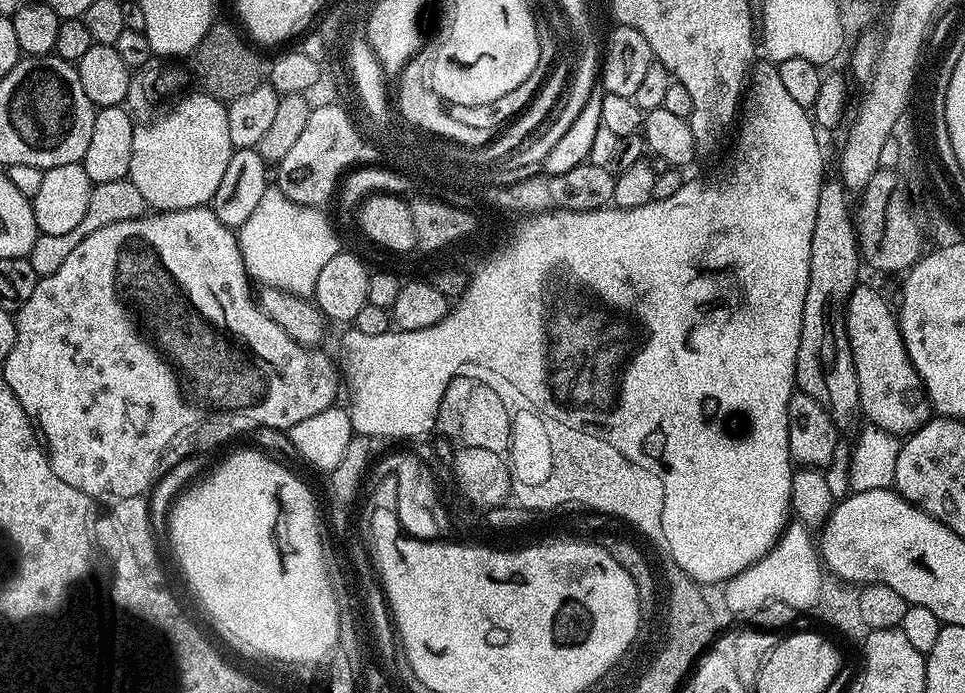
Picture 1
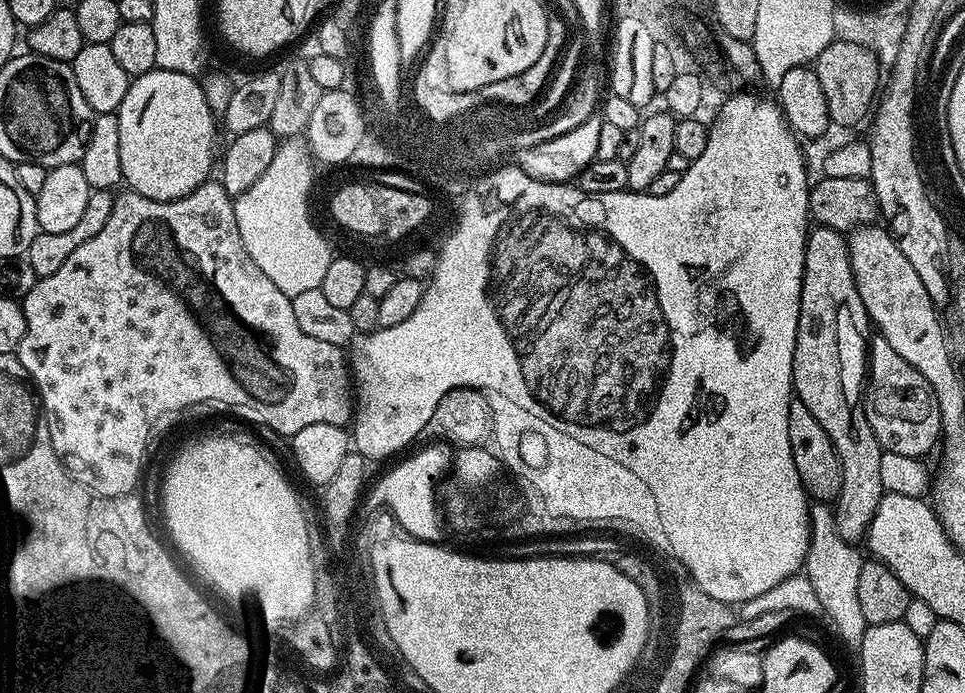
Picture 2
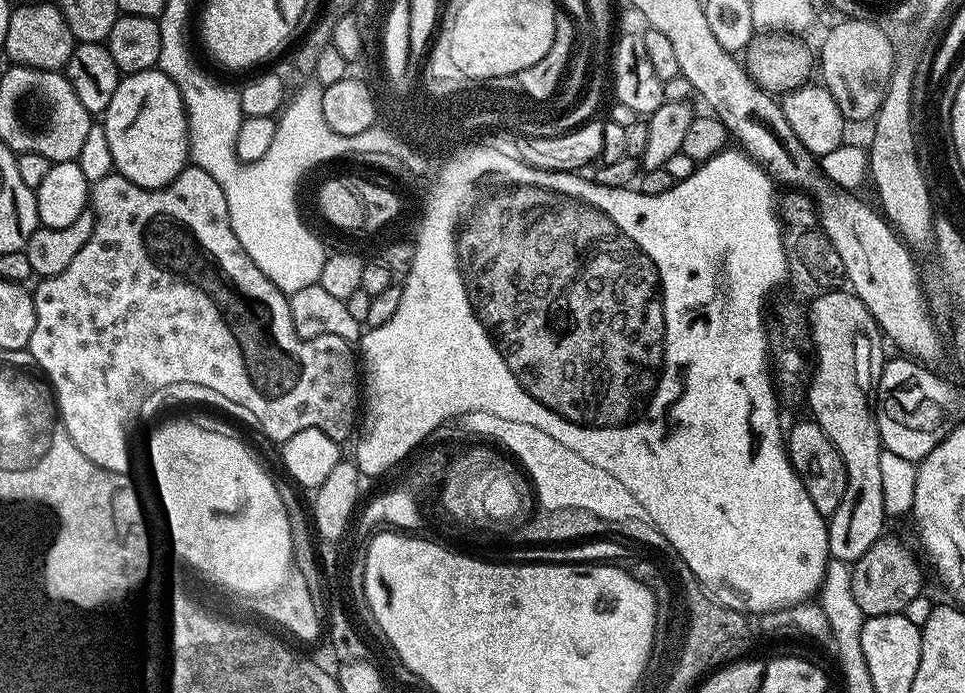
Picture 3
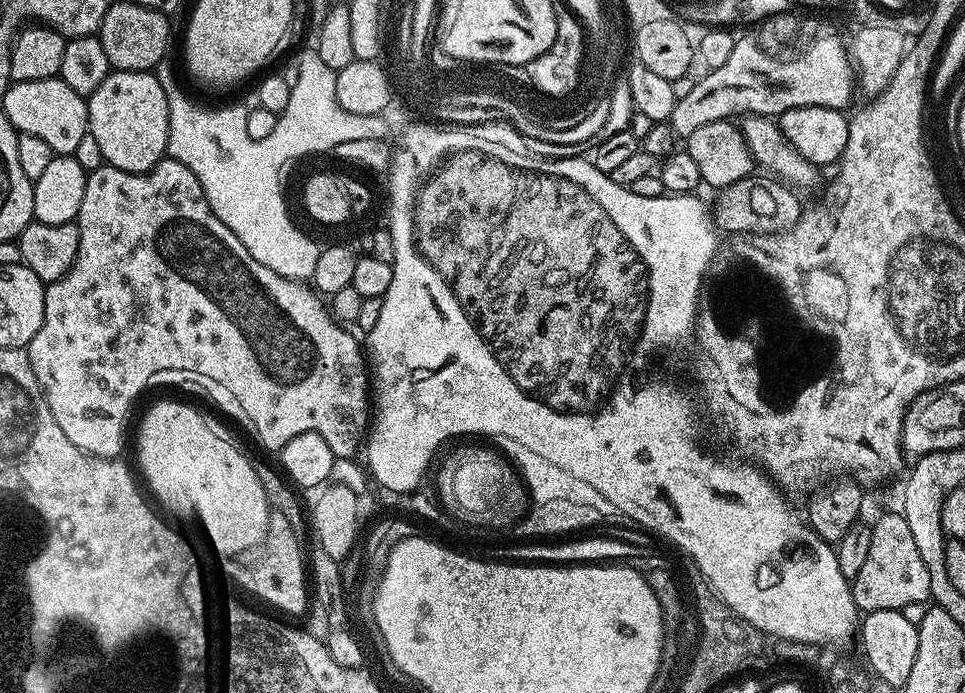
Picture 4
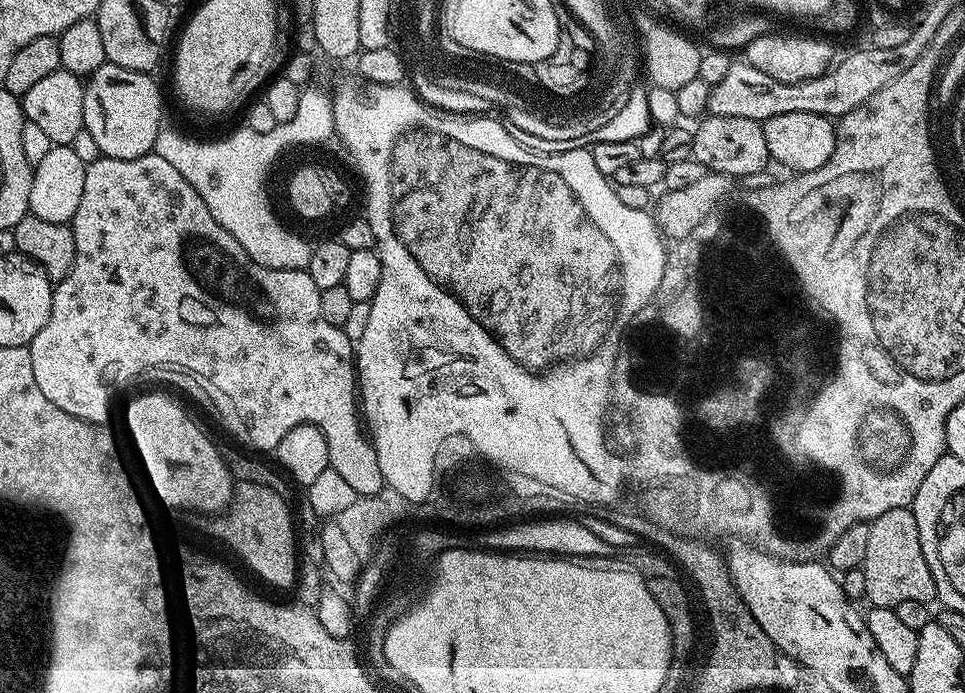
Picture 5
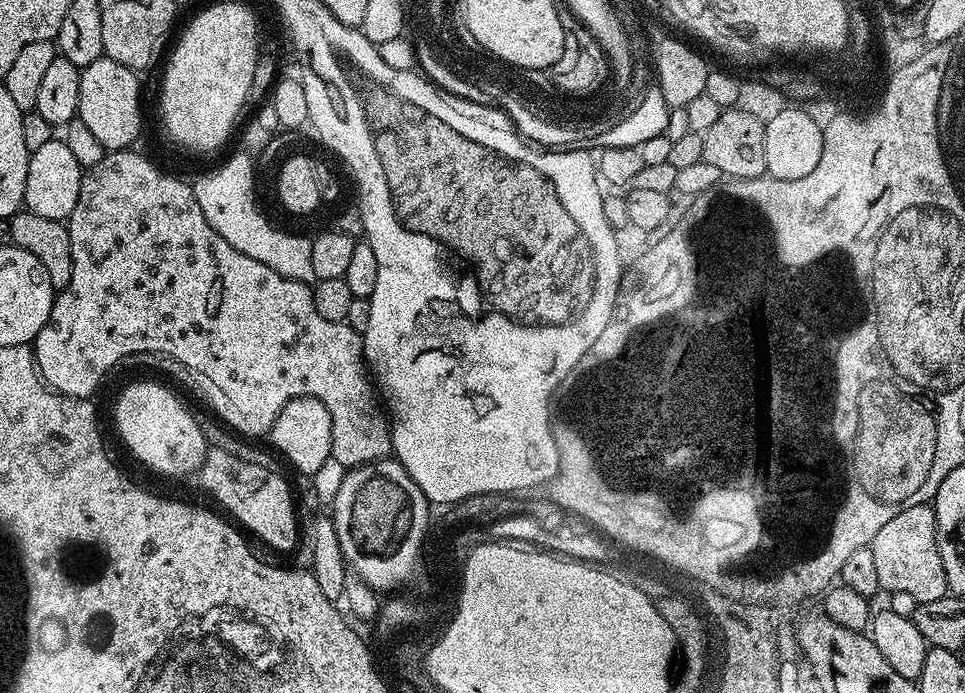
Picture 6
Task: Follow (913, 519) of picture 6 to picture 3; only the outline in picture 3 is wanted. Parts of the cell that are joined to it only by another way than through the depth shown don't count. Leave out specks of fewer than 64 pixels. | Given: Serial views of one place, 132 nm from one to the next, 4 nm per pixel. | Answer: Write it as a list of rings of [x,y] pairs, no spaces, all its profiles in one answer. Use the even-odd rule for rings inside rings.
[[[885,534],[862,554],[862,558],[851,565],[852,593],[854,602],[864,611],[865,617],[882,614],[903,613],[910,601],[922,595],[924,572],[916,561],[916,556],[896,536]]]

